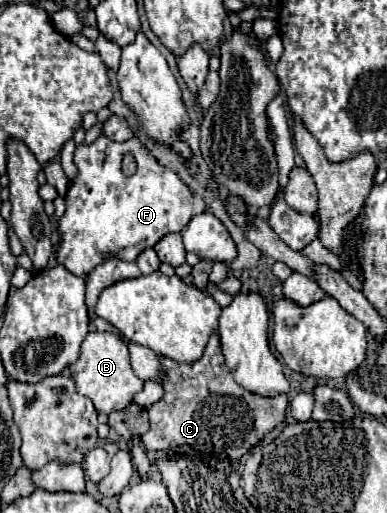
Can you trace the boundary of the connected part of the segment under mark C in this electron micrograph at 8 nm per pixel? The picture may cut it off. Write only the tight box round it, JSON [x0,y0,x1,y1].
[142,334,286,460]

